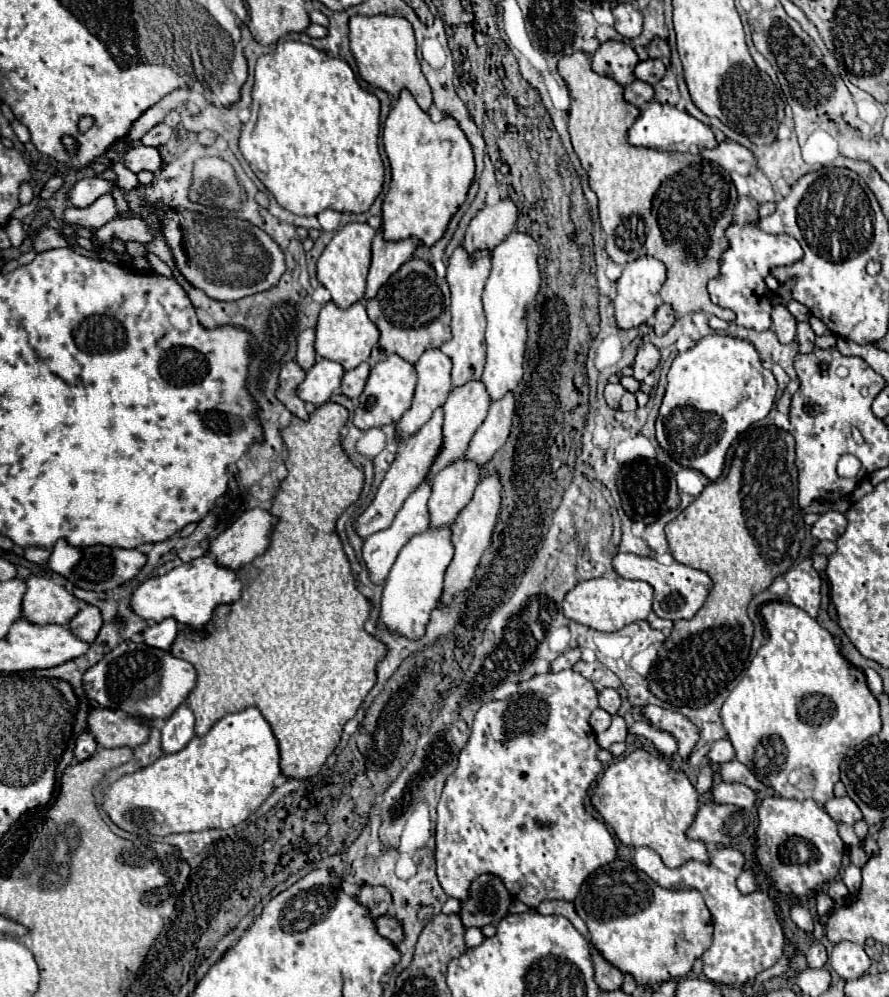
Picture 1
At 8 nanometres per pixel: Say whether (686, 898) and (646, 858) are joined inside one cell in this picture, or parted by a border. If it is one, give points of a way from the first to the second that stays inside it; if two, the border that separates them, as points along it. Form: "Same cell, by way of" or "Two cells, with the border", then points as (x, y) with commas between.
Two cells, with the border (632, 861), (661, 887), (672, 890), (698, 889), (701, 892), (705, 905), (707, 905), (707, 909), (711, 912), (714, 927), (712, 943), (709, 948)

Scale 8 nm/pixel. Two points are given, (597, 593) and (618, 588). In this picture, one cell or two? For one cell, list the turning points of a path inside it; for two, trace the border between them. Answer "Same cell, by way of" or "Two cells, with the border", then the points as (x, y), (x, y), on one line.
Same cell, by way of (609, 593)

